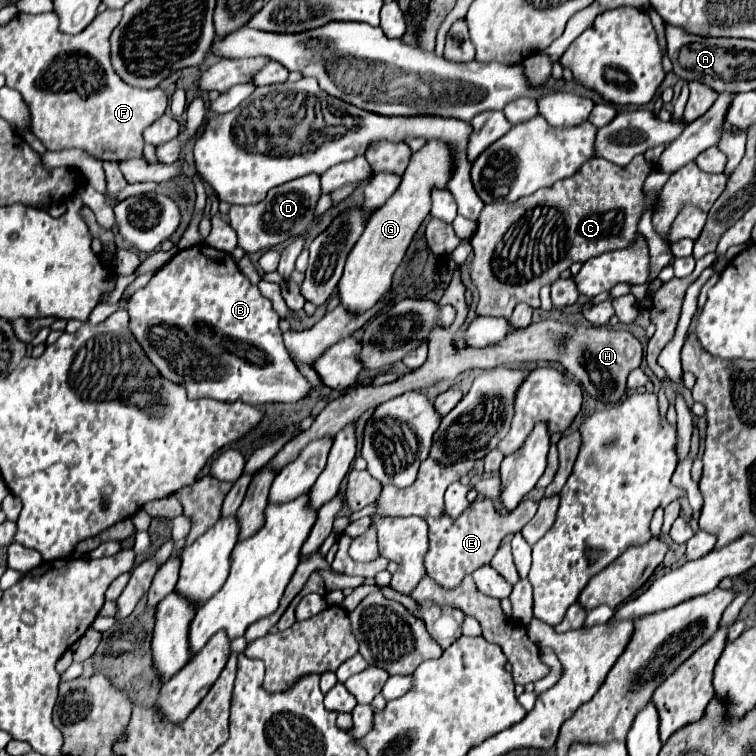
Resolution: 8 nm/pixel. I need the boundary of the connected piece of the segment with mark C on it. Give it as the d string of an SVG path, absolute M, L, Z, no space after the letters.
M636 156L636 160L632 160L628 166L616 166L604 158L594 158L584 164L576 176L564 178L550 188L540 188L524 200L484 206L478 218L478 230L470 240L474 248L472 280L480 292L478 314L508 318L512 316L512 310L518 302L526 302L532 308L538 308L540 288L552 284L560 272L570 268L572 262L586 262L588 258L602 252L628 246L638 232L636 222L642 208L646 206L642 184L650 170L652 166L644 160L644 156Z

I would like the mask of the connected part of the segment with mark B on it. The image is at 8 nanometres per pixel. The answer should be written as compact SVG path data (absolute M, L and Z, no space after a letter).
M196 244L196 246L190 246L186 250L180 250L168 264L164 264L154 276L152 280L134 292L134 296L130 298L128 306L126 306L126 312L130 314L130 326L132 328L132 334L136 336L136 340L140 342L140 346L144 348L148 360L152 360L152 364L158 368L158 372L166 378L166 380L172 380L174 384L182 384L188 392L188 398L214 398L214 400L228 400L228 402L234 402L234 400L242 400L242 402L248 402L248 404L270 404L270 402L296 402L300 398L306 396L306 392L310 390L310 384L306 382L306 378L298 372L298 368L292 364L292 358L288 354L288 350L284 348L284 342L282 342L282 332L280 332L280 318L276 316L274 308L272 308L272 302L268 298L264 298L258 290L258 286L250 284L250 280L238 270L234 258L226 252L220 252L208 244Z

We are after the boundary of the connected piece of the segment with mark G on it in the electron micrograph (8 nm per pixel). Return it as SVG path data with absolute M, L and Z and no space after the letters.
M438 140L428 142L422 150L412 154L410 164L402 176L402 184L388 198L388 202L372 214L364 234L360 236L360 240L356 242L356 246L352 248L346 260L344 274L338 284L338 298L340 298L340 304L350 314L364 314L366 310L374 308L390 292L394 272L404 262L404 254L418 226L430 212L430 190L434 186L446 188L450 170L452 170L452 154Z

